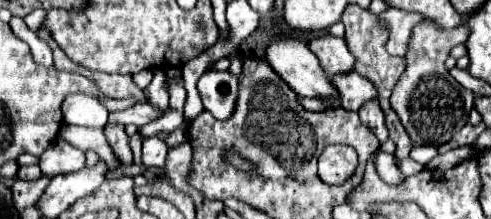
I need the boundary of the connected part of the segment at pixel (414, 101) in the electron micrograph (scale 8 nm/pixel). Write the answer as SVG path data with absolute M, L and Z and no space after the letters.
M417 24L409 38L409 48L405 54L407 68L391 94L391 108L397 112L401 124L415 144L441 146L459 132L469 118L473 108L473 92L459 86L457 80L445 68L451 46L463 44L467 40L469 28L459 26L447 32L439 32L435 24Z

